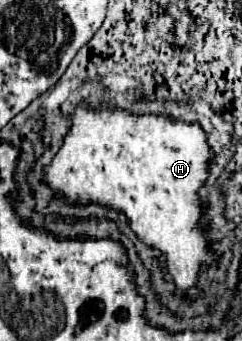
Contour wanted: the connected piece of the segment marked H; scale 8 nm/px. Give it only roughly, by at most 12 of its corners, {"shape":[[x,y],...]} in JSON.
{"shape":[[76,108],[46,180],[126,212],[196,296],[198,124]]}

